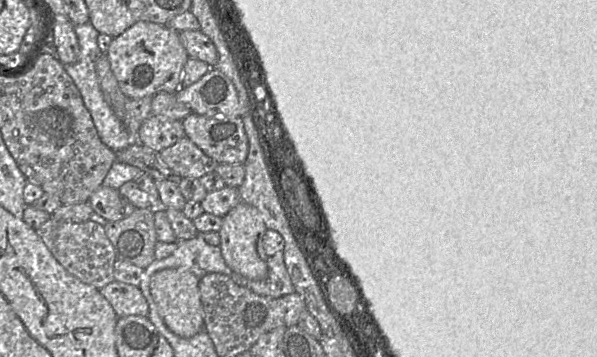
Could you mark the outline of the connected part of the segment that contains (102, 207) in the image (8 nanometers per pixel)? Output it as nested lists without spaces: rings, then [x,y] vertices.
[[[100,186],[89,198],[93,211],[107,221],[119,221],[135,211],[135,207],[123,198],[118,189]]]

